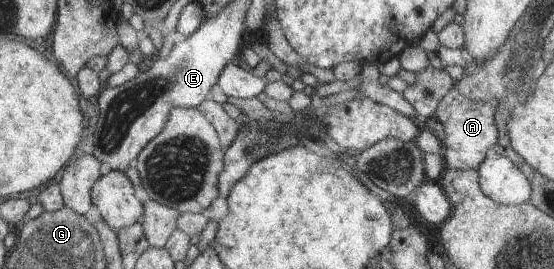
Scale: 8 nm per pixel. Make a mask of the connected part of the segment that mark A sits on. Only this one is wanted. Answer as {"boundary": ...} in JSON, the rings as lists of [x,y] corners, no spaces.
{"boundary":[[[456,83],[444,95],[435,110],[434,117],[441,122],[447,134],[442,141],[442,158],[447,170],[476,170],[499,139],[494,115],[499,111],[499,102],[478,102],[467,99],[459,93]]]}

